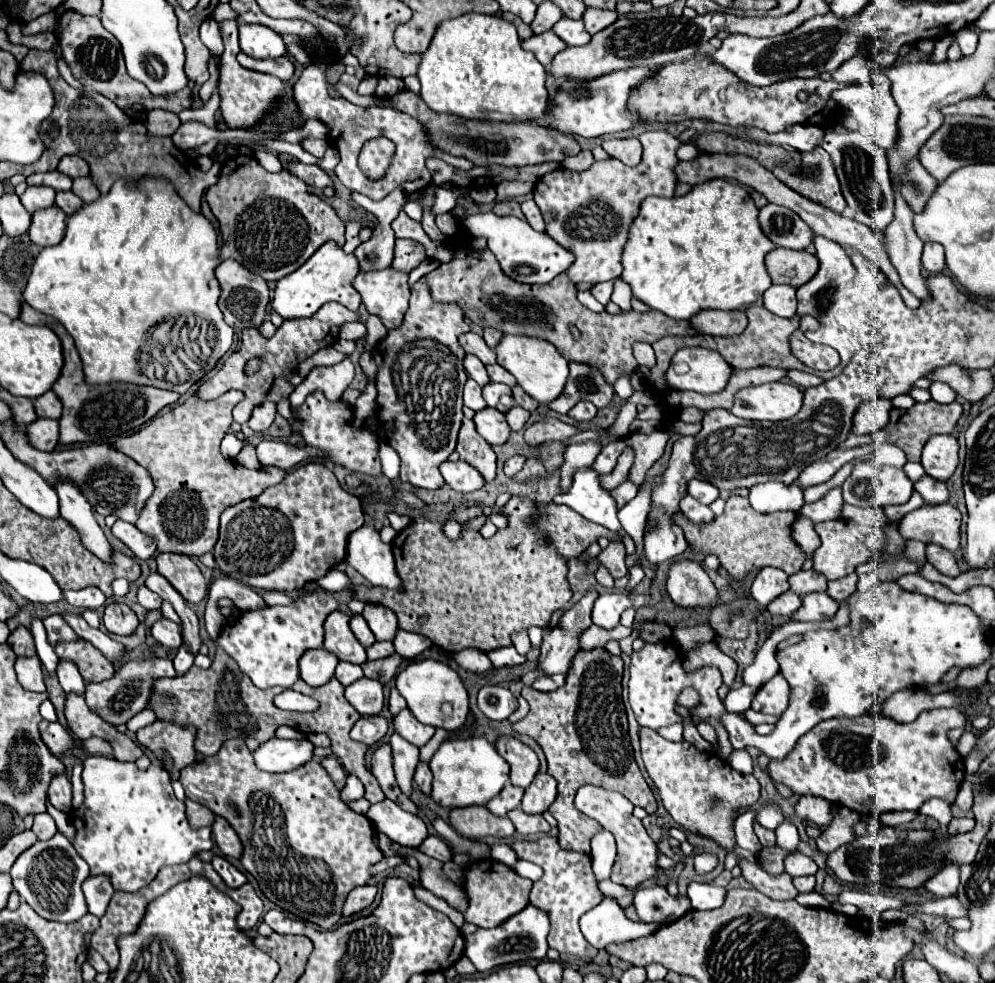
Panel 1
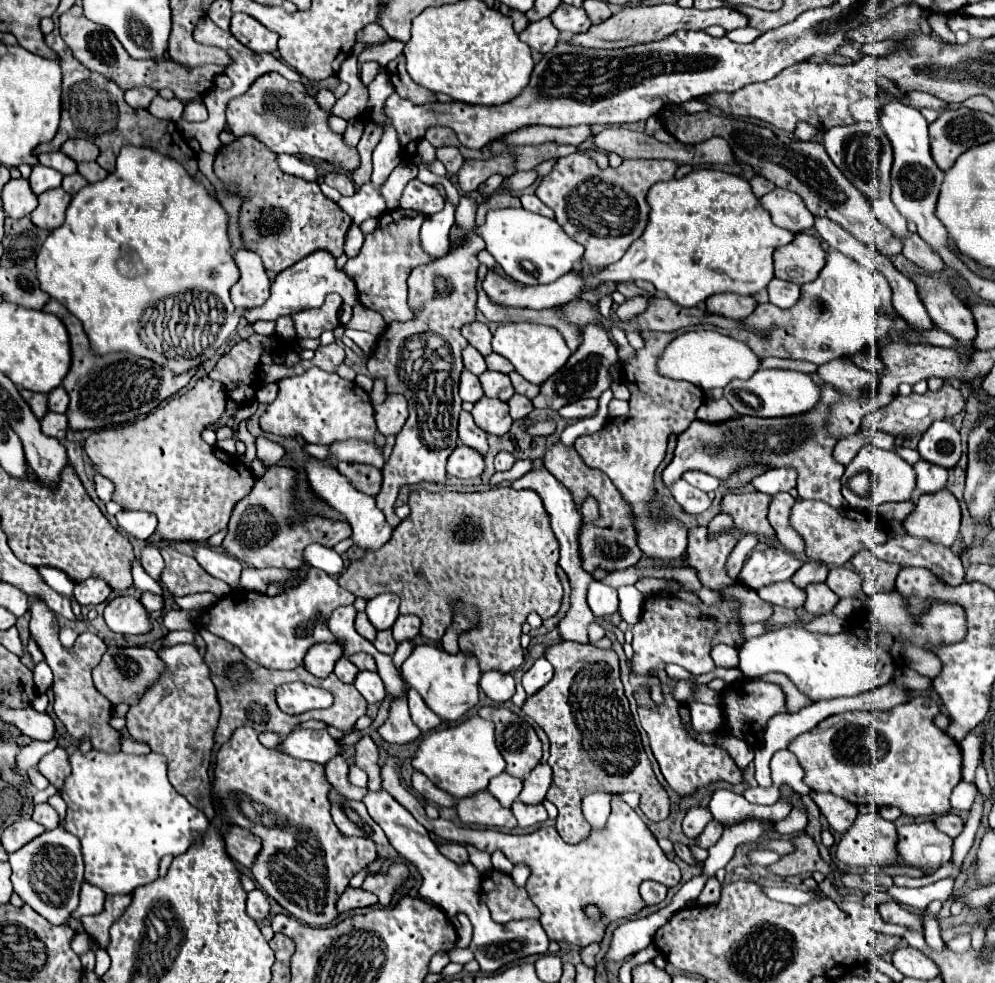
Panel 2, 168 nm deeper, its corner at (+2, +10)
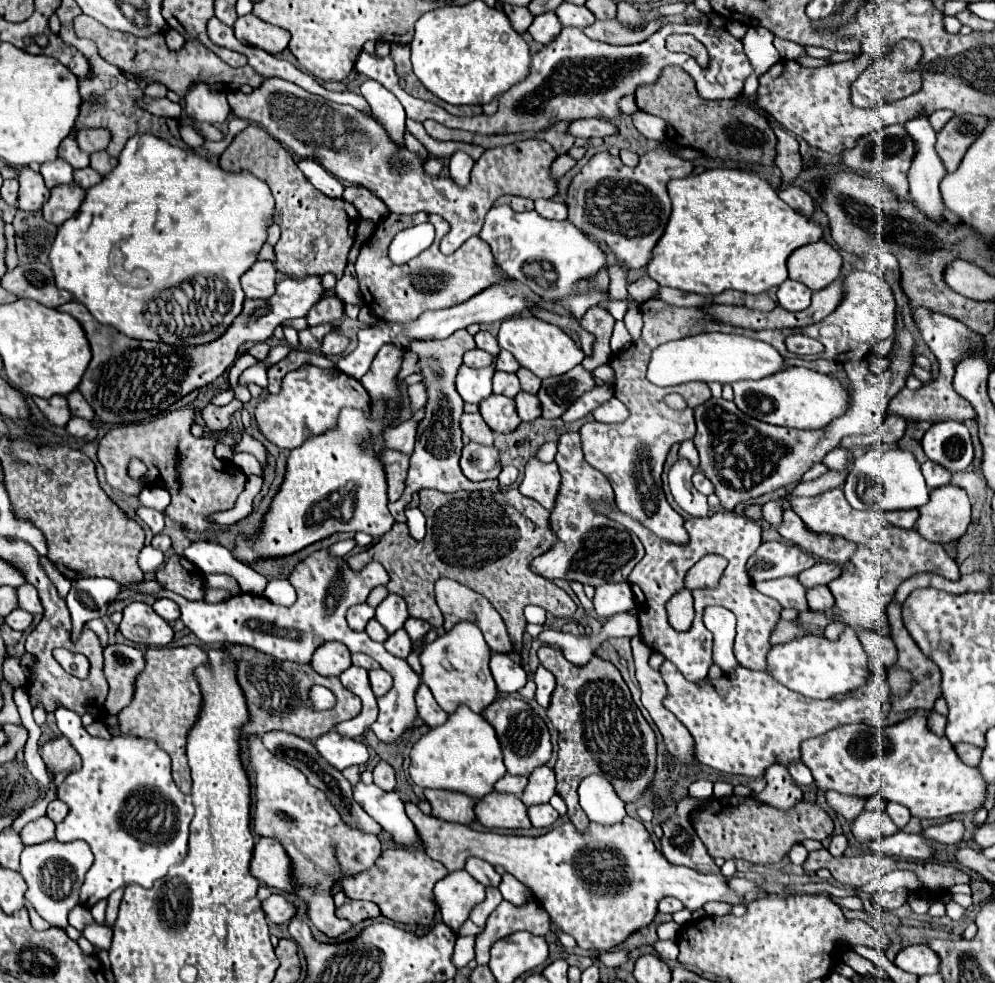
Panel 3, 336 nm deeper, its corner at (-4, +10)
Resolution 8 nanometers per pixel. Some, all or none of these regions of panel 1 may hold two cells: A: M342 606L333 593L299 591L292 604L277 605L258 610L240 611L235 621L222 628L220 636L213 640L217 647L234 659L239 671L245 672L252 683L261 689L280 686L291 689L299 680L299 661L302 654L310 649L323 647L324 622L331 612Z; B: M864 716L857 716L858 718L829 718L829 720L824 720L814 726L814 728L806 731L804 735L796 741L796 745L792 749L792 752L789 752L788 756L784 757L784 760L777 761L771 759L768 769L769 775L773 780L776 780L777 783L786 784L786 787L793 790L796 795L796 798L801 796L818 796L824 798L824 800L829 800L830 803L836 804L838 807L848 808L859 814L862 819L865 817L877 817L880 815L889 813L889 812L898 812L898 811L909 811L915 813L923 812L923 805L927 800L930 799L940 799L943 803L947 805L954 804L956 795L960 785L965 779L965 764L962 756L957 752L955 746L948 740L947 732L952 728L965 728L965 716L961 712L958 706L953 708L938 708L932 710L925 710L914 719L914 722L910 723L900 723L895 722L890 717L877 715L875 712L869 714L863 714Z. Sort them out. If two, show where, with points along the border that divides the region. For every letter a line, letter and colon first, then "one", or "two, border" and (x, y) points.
A: one
B: one

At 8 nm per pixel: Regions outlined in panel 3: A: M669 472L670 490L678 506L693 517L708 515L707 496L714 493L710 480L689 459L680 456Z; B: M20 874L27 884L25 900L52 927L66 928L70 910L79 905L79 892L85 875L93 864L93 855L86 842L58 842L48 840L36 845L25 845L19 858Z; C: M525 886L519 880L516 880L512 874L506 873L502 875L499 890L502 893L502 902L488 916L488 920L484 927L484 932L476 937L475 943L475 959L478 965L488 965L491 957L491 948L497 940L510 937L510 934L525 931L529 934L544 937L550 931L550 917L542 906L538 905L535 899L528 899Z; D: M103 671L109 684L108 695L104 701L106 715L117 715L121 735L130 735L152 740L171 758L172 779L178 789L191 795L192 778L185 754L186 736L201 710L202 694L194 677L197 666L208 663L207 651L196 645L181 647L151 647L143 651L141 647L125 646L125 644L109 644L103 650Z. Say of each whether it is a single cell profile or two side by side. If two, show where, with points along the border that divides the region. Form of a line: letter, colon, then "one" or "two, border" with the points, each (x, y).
A: two, border (697, 469), (690, 480), (693, 486), (706, 497)
B: one
C: two, border (529, 899), (524, 904), (514, 904), (506, 899), (503, 900)
D: two, border (143, 651), (142, 658), (144, 664), (133, 681), (132, 697), (117, 715)

